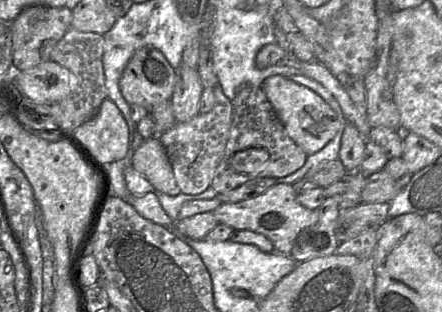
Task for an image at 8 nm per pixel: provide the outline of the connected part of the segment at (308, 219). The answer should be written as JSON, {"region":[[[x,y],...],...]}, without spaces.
{"region":[[[278,183],[264,193],[237,203],[221,203],[213,214],[218,224],[226,224],[234,230],[250,230],[266,236],[274,249],[282,255],[290,255],[297,236],[302,230],[314,225],[318,220],[317,209],[308,209],[296,199],[291,184]]]}

